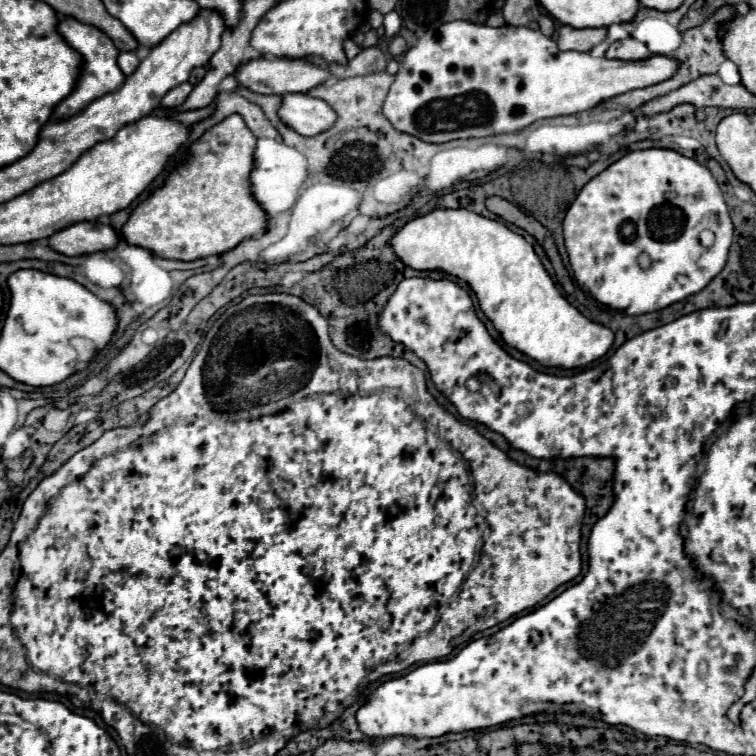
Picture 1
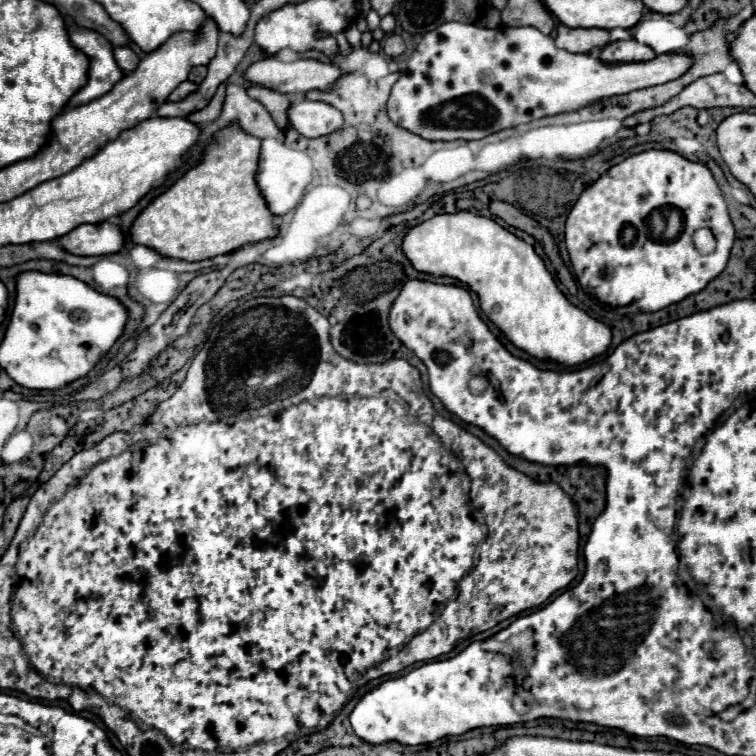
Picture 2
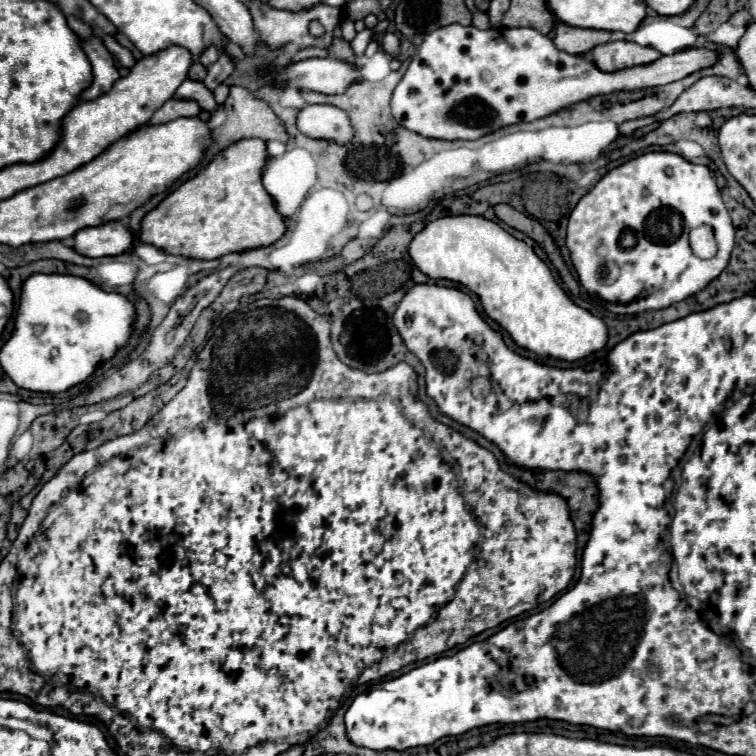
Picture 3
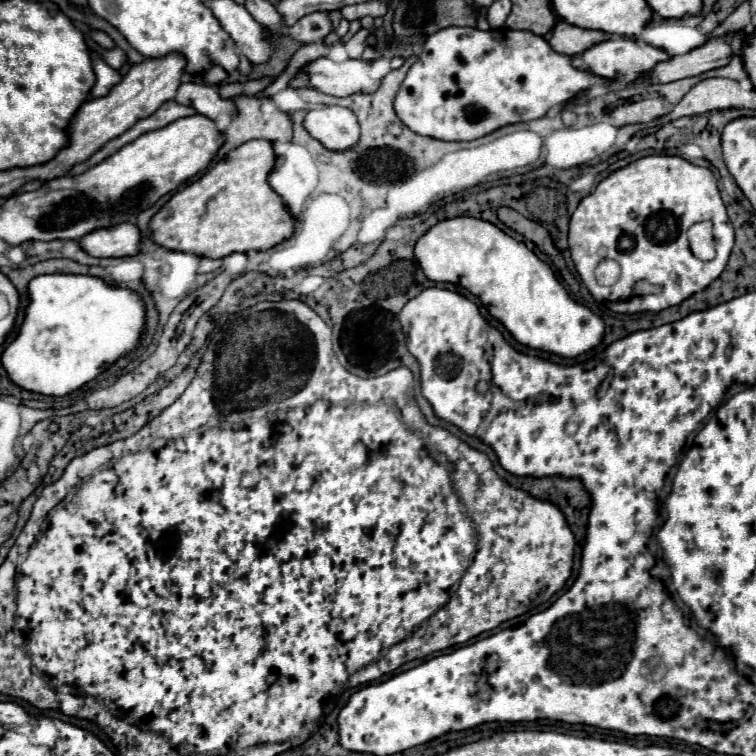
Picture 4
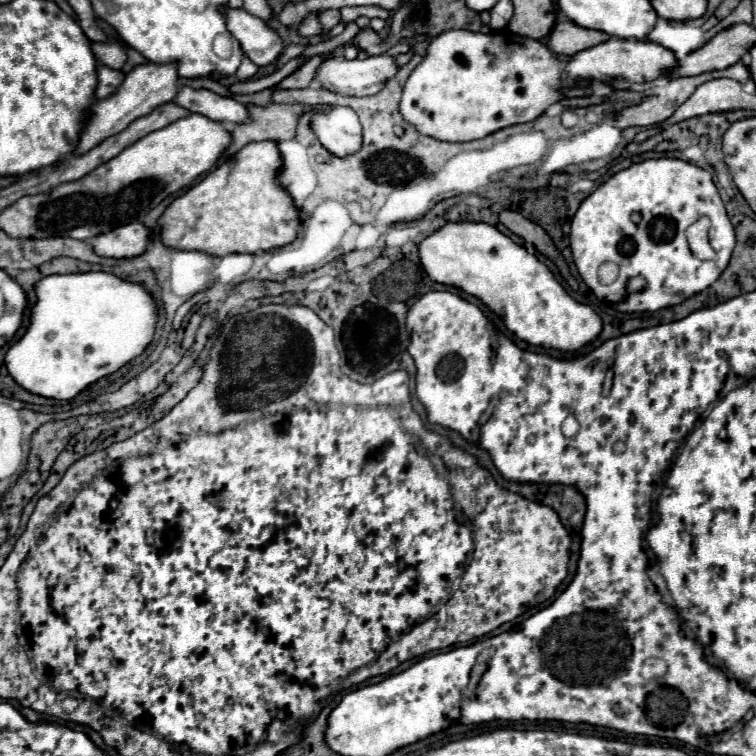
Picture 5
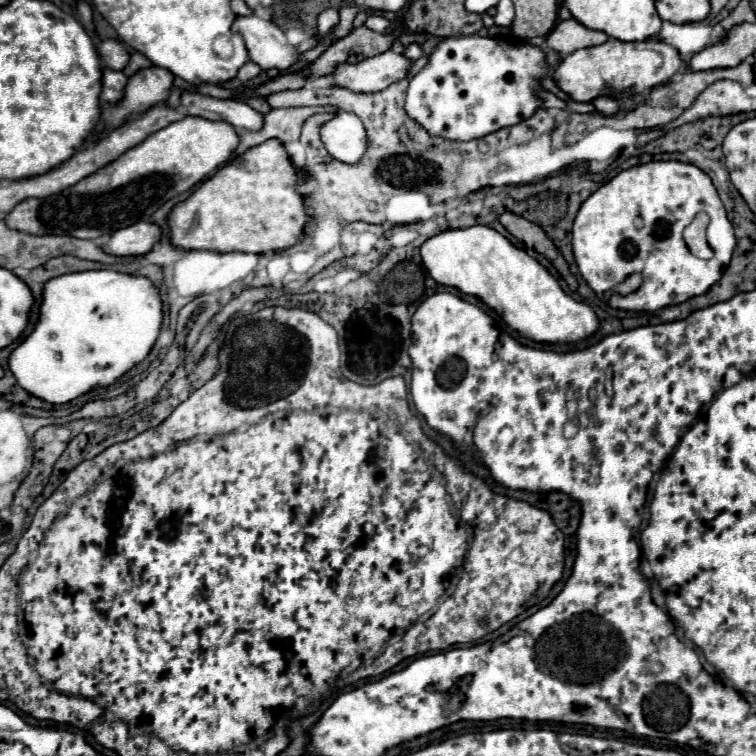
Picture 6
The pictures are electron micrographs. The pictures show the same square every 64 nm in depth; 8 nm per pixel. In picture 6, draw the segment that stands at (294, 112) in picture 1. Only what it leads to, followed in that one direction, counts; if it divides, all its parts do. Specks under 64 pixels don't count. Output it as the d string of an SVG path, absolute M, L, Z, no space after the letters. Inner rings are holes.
M336 112L336 116L320 126L320 138L326 150L340 162L354 164L368 148L362 120L352 112Z

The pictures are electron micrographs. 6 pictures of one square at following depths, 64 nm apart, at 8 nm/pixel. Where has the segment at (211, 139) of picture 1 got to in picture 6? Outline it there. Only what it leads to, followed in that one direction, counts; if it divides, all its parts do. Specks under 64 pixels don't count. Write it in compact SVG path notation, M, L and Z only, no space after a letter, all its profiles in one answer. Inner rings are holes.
M266 140L256 148L236 156L222 166L212 178L202 182L186 200L178 202L168 214L170 242L182 250L212 250L212 252L278 252L294 246L300 240L306 216L306 202L296 192L300 174L292 166L280 140Z

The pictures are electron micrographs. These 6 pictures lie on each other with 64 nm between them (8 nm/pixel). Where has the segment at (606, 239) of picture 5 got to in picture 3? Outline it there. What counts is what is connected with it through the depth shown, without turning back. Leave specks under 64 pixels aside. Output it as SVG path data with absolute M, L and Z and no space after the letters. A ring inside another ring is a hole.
M646 152L610 170L588 194L580 198L580 202L568 218L566 246L570 250L572 264L578 272L578 280L584 290L598 294L606 302L616 304L636 302L642 296L642 292L648 290L648 294L642 296L642 308L662 310L704 290L716 276L720 276L720 272L729 262L730 252L734 246L734 226L722 202L720 190L706 166L696 166L672 152ZM700 224L712 226L716 240L714 258L696 258L688 244L690 228ZM606 261L614 261L620 268L620 276L614 284L598 282L601 281L598 269Z

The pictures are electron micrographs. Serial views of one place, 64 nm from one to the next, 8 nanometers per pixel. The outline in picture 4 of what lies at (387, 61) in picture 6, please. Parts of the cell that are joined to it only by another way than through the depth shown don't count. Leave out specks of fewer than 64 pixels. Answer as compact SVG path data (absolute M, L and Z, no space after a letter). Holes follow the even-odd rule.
M318 58L300 68L308 74L308 86L330 96L350 96L354 92L374 92L378 82L368 76L370 62L346 60L332 62L330 58Z

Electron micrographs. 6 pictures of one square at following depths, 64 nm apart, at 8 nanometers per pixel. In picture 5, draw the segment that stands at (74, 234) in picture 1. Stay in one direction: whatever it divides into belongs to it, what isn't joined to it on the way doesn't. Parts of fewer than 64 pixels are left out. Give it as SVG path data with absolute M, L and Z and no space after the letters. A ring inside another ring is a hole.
M142 222L124 224L112 232L104 232L88 240L96 248L98 256L110 258L132 258L140 256L148 246L148 228Z

